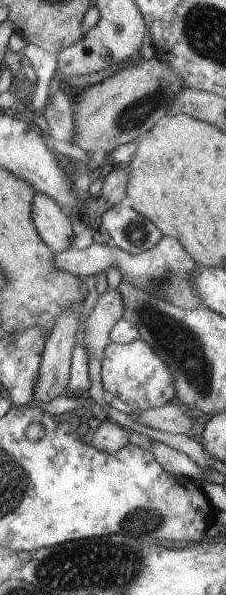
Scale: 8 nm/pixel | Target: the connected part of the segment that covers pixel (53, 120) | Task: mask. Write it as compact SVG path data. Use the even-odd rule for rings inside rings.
M59 89L49 97L47 107L42 111L49 130L48 133L62 143L72 143L75 134L72 101L68 93Z

